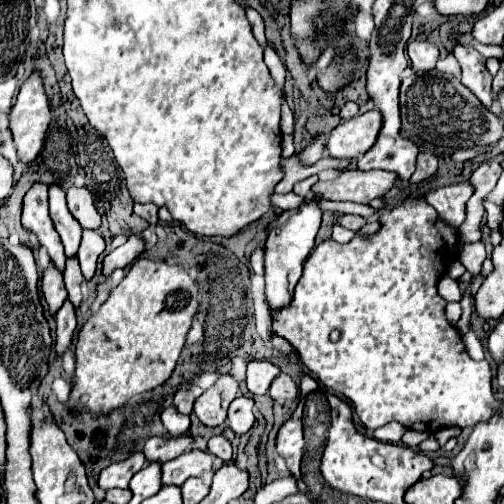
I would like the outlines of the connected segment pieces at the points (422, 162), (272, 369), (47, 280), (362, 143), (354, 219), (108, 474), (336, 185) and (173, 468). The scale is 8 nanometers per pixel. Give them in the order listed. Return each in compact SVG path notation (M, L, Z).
M422 152L418 156L418 162L416 162L416 172L412 176L414 182L424 182L426 178L430 178L434 172L438 170L438 160L434 154L430 152Z
M254 360L248 362L248 374L246 374L246 384L252 394L266 394L272 380L280 374L280 366L266 362L266 360Z
M52 264L48 266L48 270L42 276L42 294L44 294L44 300L46 300L48 310L50 310L52 316L66 302L66 288L64 288L62 274L56 272L56 268L52 268Z
M378 110L358 114L330 132L326 150L334 158L354 160L374 146L380 128L382 128L382 114Z
M344 214L344 216L340 216L340 218L338 218L338 224L340 224L340 226L344 226L344 228L348 228L348 230L352 230L352 232L358 232L358 230L366 224L366 218Z
M134 452L130 458L122 460L122 462L114 462L108 468L104 468L98 476L98 486L102 490L110 490L110 488L128 488L130 478L144 466L144 454L142 452Z
M344 170L332 182L316 182L312 192L320 192L326 200L368 204L370 200L382 196L392 186L392 182L396 182L396 176L382 170Z
M190 450L180 454L176 460L162 464L162 486L182 486L188 478L210 472L212 460L214 458L202 450Z

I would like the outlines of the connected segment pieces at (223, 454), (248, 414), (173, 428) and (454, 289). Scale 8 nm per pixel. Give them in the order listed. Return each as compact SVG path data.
M222 434L220 436L212 436L208 440L208 452L218 456L222 462L230 462L232 460L232 446Z
M236 396L228 410L228 428L232 428L238 436L246 434L254 424L254 400L246 396Z
M170 406L170 408L166 408L166 410L162 412L162 424L164 424L164 428L168 430L168 434L170 434L172 438L176 438L176 436L182 436L182 434L188 432L188 428L190 428L190 418L184 416L184 414L180 414L180 412L176 412L176 408Z
M444 276L438 284L438 294L446 300L446 302L460 302L462 300L462 292L458 288L458 282L452 280L450 276Z

